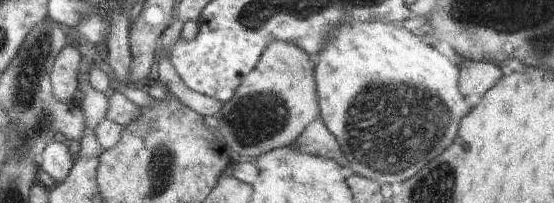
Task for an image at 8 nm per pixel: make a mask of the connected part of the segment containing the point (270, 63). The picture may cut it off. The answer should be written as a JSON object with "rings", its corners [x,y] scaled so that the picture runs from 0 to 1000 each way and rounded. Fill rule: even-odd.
{"rings":[[[487,202],[471,266],[466,315],[439,384],[422,473],[408,498],[390,581],[397,601],[392,655],[428,788],[460,788],[491,734],[523,714],[536,690],[560,601],[578,571],[567,335],[558,266],[536,217],[513,202]]]}

